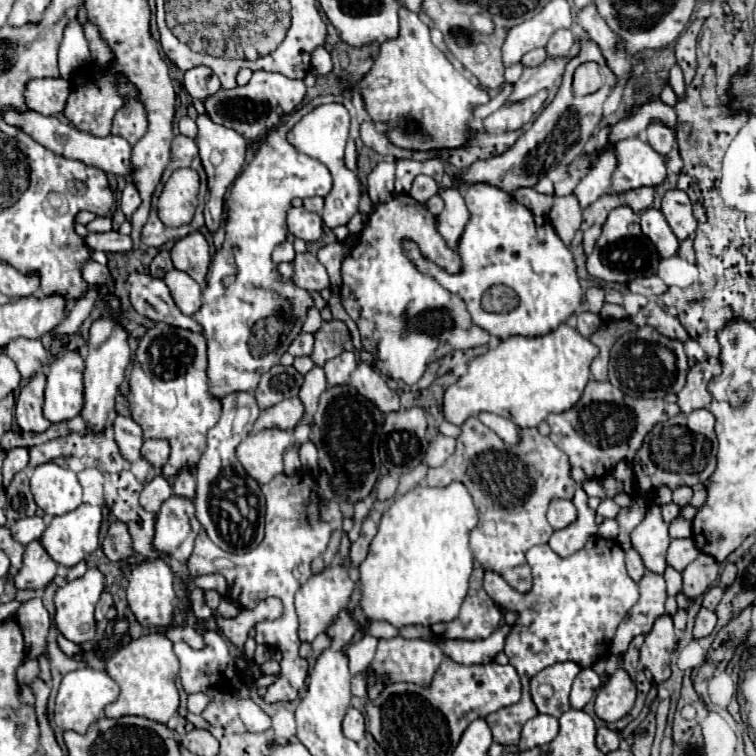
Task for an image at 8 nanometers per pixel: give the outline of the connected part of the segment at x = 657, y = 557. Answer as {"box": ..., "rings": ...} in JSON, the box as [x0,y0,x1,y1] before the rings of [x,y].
{"box":[631,504,671,574],"rings":[[[653,504],[647,510],[641,524],[633,528],[631,544],[639,552],[647,570],[651,570],[655,574],[665,572],[665,566],[667,566],[665,554],[667,554],[667,548],[671,544],[671,538],[669,538],[667,524],[663,522],[661,510],[657,504]]]}

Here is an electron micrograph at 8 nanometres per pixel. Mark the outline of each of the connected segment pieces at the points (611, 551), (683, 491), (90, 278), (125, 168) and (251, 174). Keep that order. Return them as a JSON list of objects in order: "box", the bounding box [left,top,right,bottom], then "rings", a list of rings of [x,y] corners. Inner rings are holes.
[{"box":[485,536,639,746],"rings":[[[601,536],[589,538],[579,552],[567,558],[555,554],[549,544],[533,546],[527,552],[527,562],[533,568],[533,588],[525,594],[513,590],[497,572],[485,572],[485,592],[497,606],[517,614],[517,620],[505,638],[503,652],[507,654],[509,664],[515,666],[523,686],[519,702],[485,718],[493,742],[517,746],[523,724],[539,714],[529,694],[529,680],[537,672],[557,662],[575,662],[589,668],[609,652],[619,622],[639,598],[639,588],[625,570],[623,554],[623,548],[615,540],[605,540]]]},{"box":[673,486,693,506],"rings":[[[681,486],[681,488],[673,490],[673,502],[677,506],[685,506],[691,500],[691,496],[693,496],[693,490],[689,486]]]},{"box":[81,260,113,290],"rings":[[[89,260],[89,262],[83,264],[83,268],[81,268],[81,276],[83,276],[83,280],[85,280],[87,284],[91,284],[91,286],[99,286],[99,288],[105,288],[105,290],[113,284],[113,280],[109,278],[109,270],[107,270],[107,266],[101,266],[101,264],[93,262],[93,260]]]},{"box":[1,106,133,176],"rings":[[[7,106],[7,108],[1,108],[1,118],[11,124],[11,126],[17,126],[21,128],[25,134],[29,134],[35,142],[47,146],[51,152],[63,156],[63,158],[75,158],[75,160],[81,160],[83,164],[87,166],[95,166],[95,168],[101,168],[103,172],[107,174],[115,174],[115,176],[131,176],[133,172],[133,164],[131,164],[131,146],[127,140],[119,138],[119,136],[93,136],[89,132],[83,132],[83,130],[77,130],[73,128],[71,124],[55,118],[55,116],[43,116],[39,112],[33,112],[33,110],[25,110],[25,112],[19,112],[17,108],[13,106]]]},{"box":[193,96,359,400],"rings":[[[317,96],[309,104],[293,112],[285,124],[269,132],[267,140],[259,144],[253,162],[245,166],[245,170],[235,180],[231,192],[227,194],[227,210],[229,210],[229,218],[225,226],[227,236],[223,248],[213,258],[207,288],[203,290],[203,306],[193,314],[203,328],[203,336],[207,338],[207,356],[209,356],[207,382],[209,382],[209,394],[217,400],[223,400],[227,394],[233,392],[255,390],[261,374],[279,362],[279,356],[251,358],[248,349],[251,326],[259,318],[267,318],[275,312],[291,314],[297,322],[303,322],[307,314],[307,306],[311,306],[313,302],[309,294],[297,288],[293,282],[279,280],[279,274],[271,260],[271,252],[287,238],[285,212],[291,206],[291,200],[305,198],[307,194],[325,198],[333,188],[329,170],[321,162],[303,156],[299,150],[295,150],[295,146],[287,142],[287,132],[307,112],[327,102],[339,102],[351,114],[351,134],[345,148],[345,162],[349,170],[355,170],[357,168],[355,138],[359,138],[359,124],[351,100],[343,96]],[[235,246],[237,246],[237,256],[233,256]]]}]

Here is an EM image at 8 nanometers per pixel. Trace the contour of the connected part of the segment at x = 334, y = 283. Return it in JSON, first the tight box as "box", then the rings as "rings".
{"box":[317,242,347,292],"rings":[[[331,242],[325,244],[323,248],[319,248],[317,258],[319,262],[327,268],[329,274],[329,282],[331,282],[331,290],[337,292],[341,288],[341,262],[347,254],[347,246],[343,242]]]}

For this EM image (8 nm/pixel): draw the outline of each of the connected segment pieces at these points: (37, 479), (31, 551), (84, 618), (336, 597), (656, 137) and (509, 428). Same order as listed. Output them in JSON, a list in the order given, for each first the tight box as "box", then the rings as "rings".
[{"box":[31,462,81,516],"rings":[[[53,462],[37,466],[31,476],[31,492],[37,506],[49,516],[61,516],[75,510],[81,500],[81,484],[73,470]]]},{"box":[15,542,57,590],"rings":[[[31,542],[25,546],[23,554],[23,566],[15,574],[15,586],[19,590],[33,588],[33,590],[43,590],[55,576],[57,564],[55,560],[45,552],[41,542]]]},{"box":[55,568,103,644],"rings":[[[89,568],[81,578],[67,582],[55,594],[55,626],[75,642],[87,644],[95,638],[95,604],[103,592],[103,574]]]},{"box":[295,564,355,642],"rings":[[[331,564],[321,572],[311,574],[311,578],[295,594],[295,608],[299,614],[299,638],[303,642],[313,642],[319,632],[325,632],[325,628],[335,620],[335,614],[339,614],[339,610],[349,604],[353,586],[355,582],[349,578],[349,570],[341,564]]]},{"box":[645,120,675,154],"rings":[[[651,120],[649,122],[649,126],[645,130],[645,138],[661,154],[669,154],[673,150],[673,146],[675,146],[675,134],[673,134],[673,130],[669,126],[661,124],[659,120]]]},{"box":[477,412,517,444],"rings":[[[481,412],[477,418],[485,426],[491,426],[491,430],[495,430],[499,434],[499,438],[503,438],[507,444],[515,444],[517,442],[517,426],[511,420],[501,418],[497,414],[489,414],[489,412]]]}]

